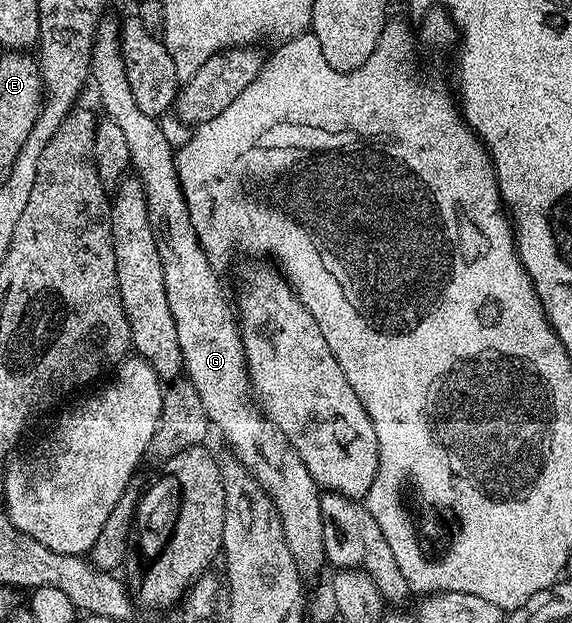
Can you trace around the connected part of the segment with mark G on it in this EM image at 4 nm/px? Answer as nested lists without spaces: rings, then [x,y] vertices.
[[[119,19],[101,20],[92,47],[90,80],[93,85],[96,83],[96,92],[104,107],[103,115],[114,118],[114,123],[122,129],[134,175],[144,187],[150,226],[156,230],[156,245],[162,258],[166,302],[170,302],[170,314],[174,314],[174,322],[178,326],[178,346],[182,346],[186,379],[192,383],[194,390],[198,390],[202,410],[206,410],[215,431],[217,428],[224,435],[225,442],[232,444],[231,455],[246,466],[249,474],[274,502],[280,515],[284,541],[301,577],[316,576],[326,568],[320,513],[322,489],[306,470],[302,458],[298,458],[292,443],[260,411],[253,397],[238,316],[233,305],[232,308],[228,305],[216,278],[217,271],[206,258],[190,222],[190,210],[176,173],[174,145],[166,138],[165,125],[157,117],[142,114],[138,102],[134,102],[130,82],[126,82],[126,68],[120,49],[120,25]]]

